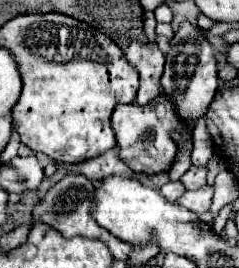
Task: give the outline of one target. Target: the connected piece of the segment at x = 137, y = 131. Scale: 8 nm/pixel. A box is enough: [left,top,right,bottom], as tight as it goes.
[111,95,185,175]

